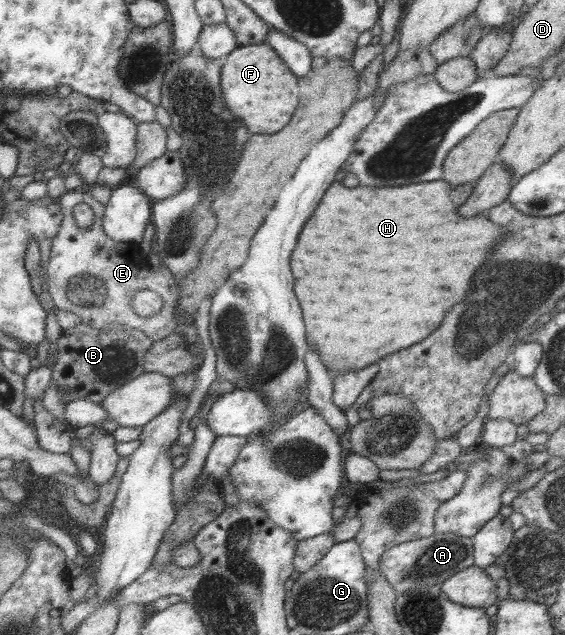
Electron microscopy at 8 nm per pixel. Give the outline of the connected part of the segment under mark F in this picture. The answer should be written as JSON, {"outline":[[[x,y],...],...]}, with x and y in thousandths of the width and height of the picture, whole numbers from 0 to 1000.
{"outline":[[[474,69],[421,72],[391,99],[393,157],[432,192],[439,208],[485,211],[510,195],[527,164],[527,129]]]}

